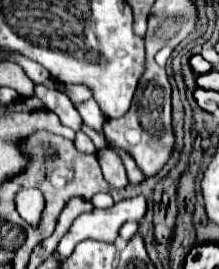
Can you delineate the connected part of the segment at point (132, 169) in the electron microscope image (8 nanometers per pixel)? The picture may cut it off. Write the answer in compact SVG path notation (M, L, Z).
M115 149L115 151L121 155L121 159L123 159L125 167L127 167L127 177L129 177L129 181L131 181L131 183L139 183L139 181L143 181L143 179L145 179L145 175L141 175L141 173L139 173L139 169L137 169L135 161L133 161L127 153L123 153L123 151L119 151L119 149Z

